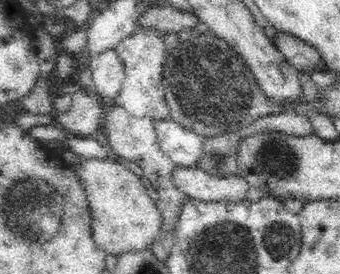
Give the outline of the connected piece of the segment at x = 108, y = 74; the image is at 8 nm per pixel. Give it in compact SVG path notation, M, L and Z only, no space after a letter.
M108 49L89 58L90 74L97 95L107 102L114 100L126 79L122 57L115 49Z

